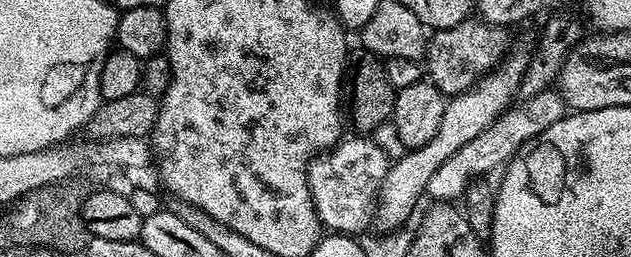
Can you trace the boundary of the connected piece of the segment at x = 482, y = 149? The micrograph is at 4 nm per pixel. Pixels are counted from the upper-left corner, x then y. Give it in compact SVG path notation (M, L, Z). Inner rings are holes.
M554 89L538 93L536 97L525 99L517 105L508 107L501 118L492 125L488 125L488 129L484 129L484 133L480 133L480 137L472 137L472 141L468 141L468 145L464 145L464 149L456 149L456 153L452 153L452 157L448 157L448 161L444 161L444 165L440 165L440 169L436 169L428 188L431 200L461 200L472 181L479 177L486 177L482 175L488 174L489 171L496 170L495 172L497 172L499 168L513 159L521 147L531 143L550 125L556 125L556 121L560 121L567 113L566 103Z

